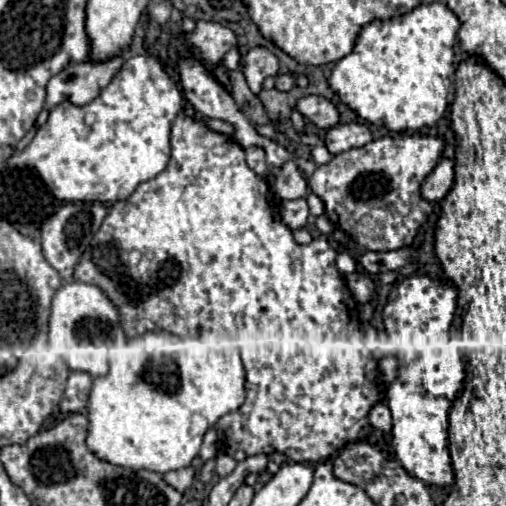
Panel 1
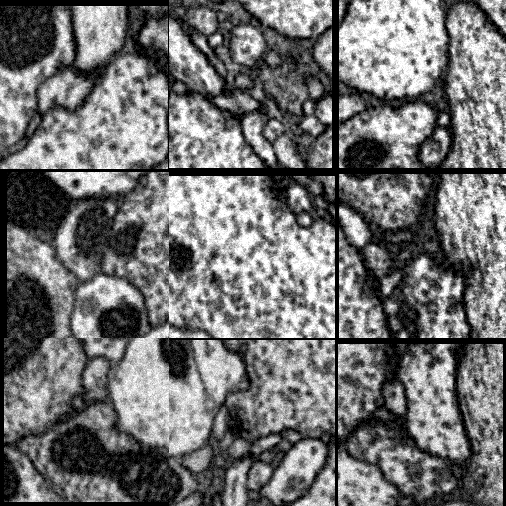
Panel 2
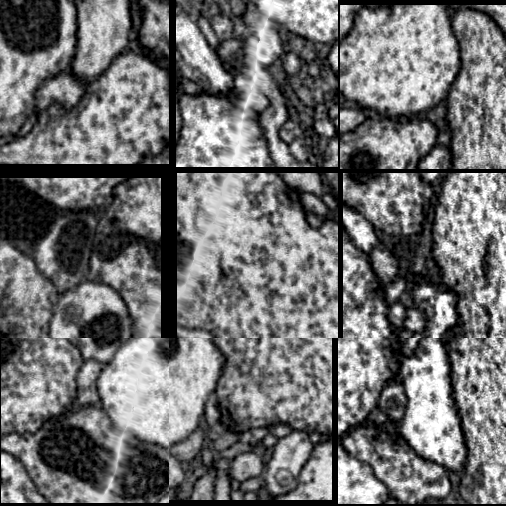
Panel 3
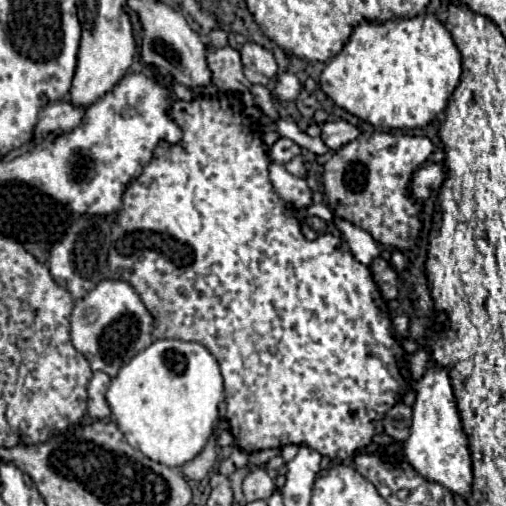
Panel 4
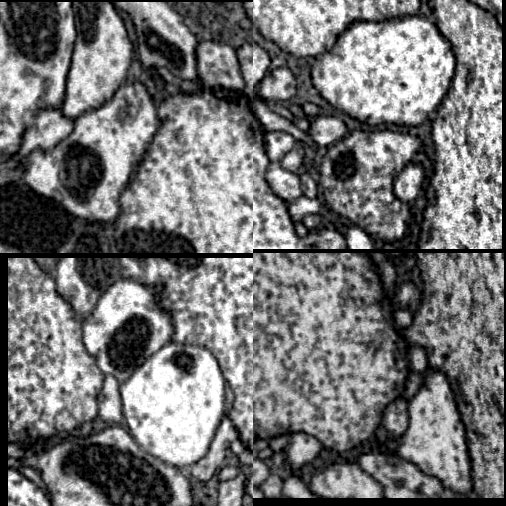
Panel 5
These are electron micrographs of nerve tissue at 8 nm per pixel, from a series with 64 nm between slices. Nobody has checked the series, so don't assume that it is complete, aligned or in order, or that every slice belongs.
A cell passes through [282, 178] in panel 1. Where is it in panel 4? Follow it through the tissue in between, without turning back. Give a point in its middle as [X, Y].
[297, 167]

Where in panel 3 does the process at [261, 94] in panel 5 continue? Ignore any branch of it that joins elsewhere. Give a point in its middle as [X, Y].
[292, 63]

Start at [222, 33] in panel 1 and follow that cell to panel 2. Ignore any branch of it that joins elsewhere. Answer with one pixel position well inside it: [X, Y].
[203, 19]

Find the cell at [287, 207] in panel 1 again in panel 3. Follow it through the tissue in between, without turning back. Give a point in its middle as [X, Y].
[313, 204]

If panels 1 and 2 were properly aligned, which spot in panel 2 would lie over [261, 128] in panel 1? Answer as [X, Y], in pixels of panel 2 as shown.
[255, 106]

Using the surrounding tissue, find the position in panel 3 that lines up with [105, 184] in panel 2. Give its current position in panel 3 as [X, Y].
[89, 194]

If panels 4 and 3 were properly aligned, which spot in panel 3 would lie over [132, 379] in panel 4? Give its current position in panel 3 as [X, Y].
[126, 366]

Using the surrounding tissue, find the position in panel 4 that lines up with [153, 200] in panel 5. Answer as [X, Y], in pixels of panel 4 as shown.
[154, 198]

